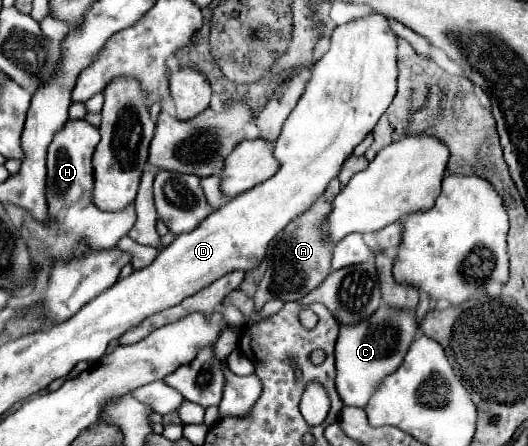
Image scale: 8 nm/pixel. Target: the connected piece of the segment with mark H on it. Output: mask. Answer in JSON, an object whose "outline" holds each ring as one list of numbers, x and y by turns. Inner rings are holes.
{"outline":[[67,120,65,126,53,136,47,150,47,202,51,224,35,224,27,216,25,228,29,230,29,248,37,268,49,266,53,258,75,258,73,244,81,238,87,240,89,250,113,248,135,224,135,206,129,204,119,212,103,212,91,204,93,168,91,154,99,142,99,128,87,120]]}

